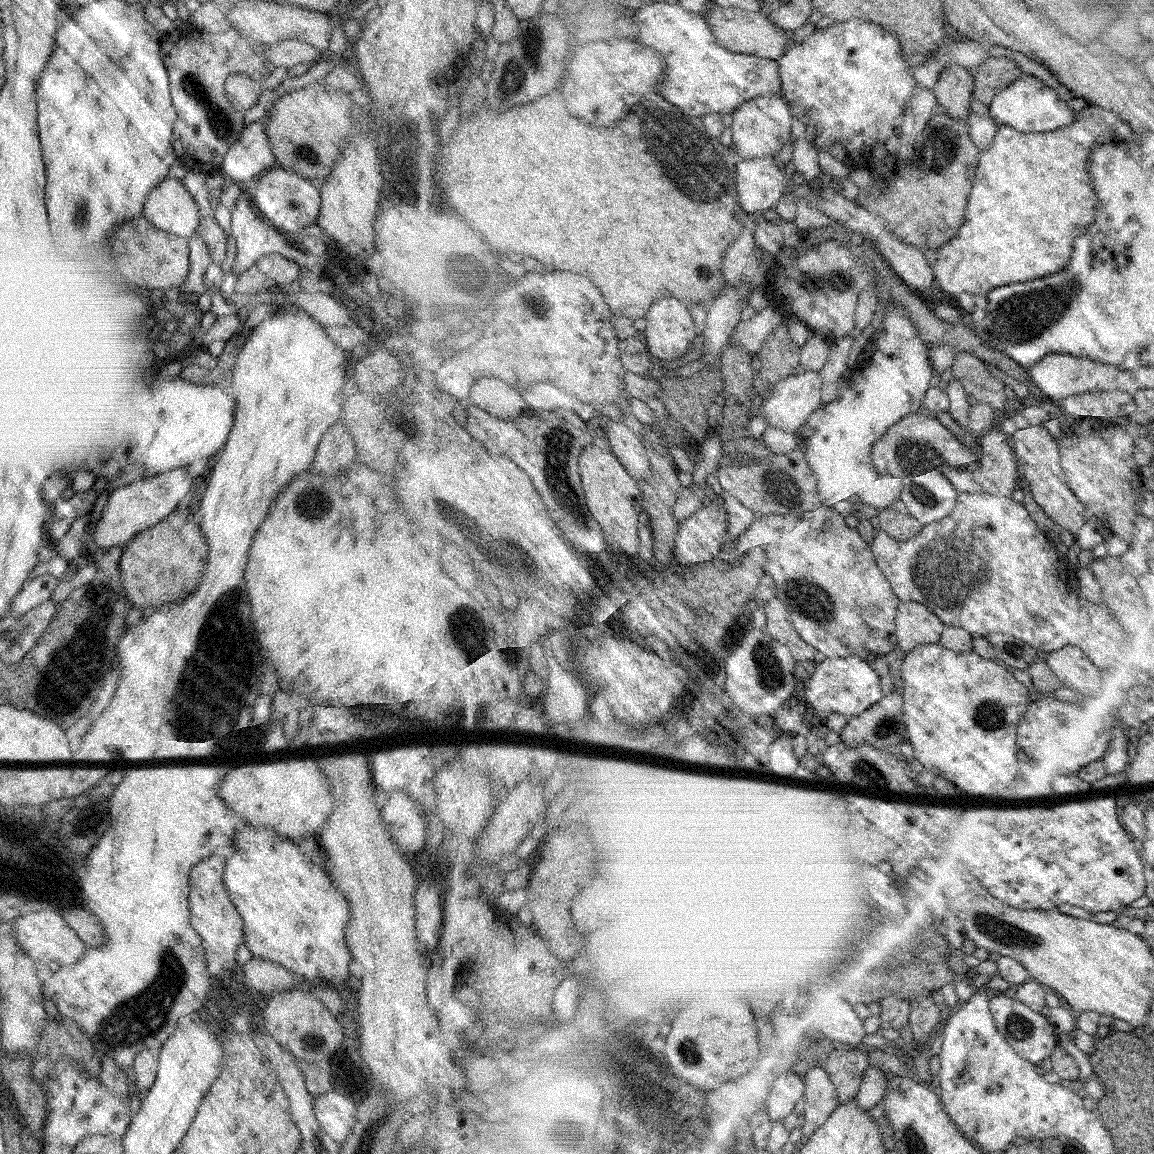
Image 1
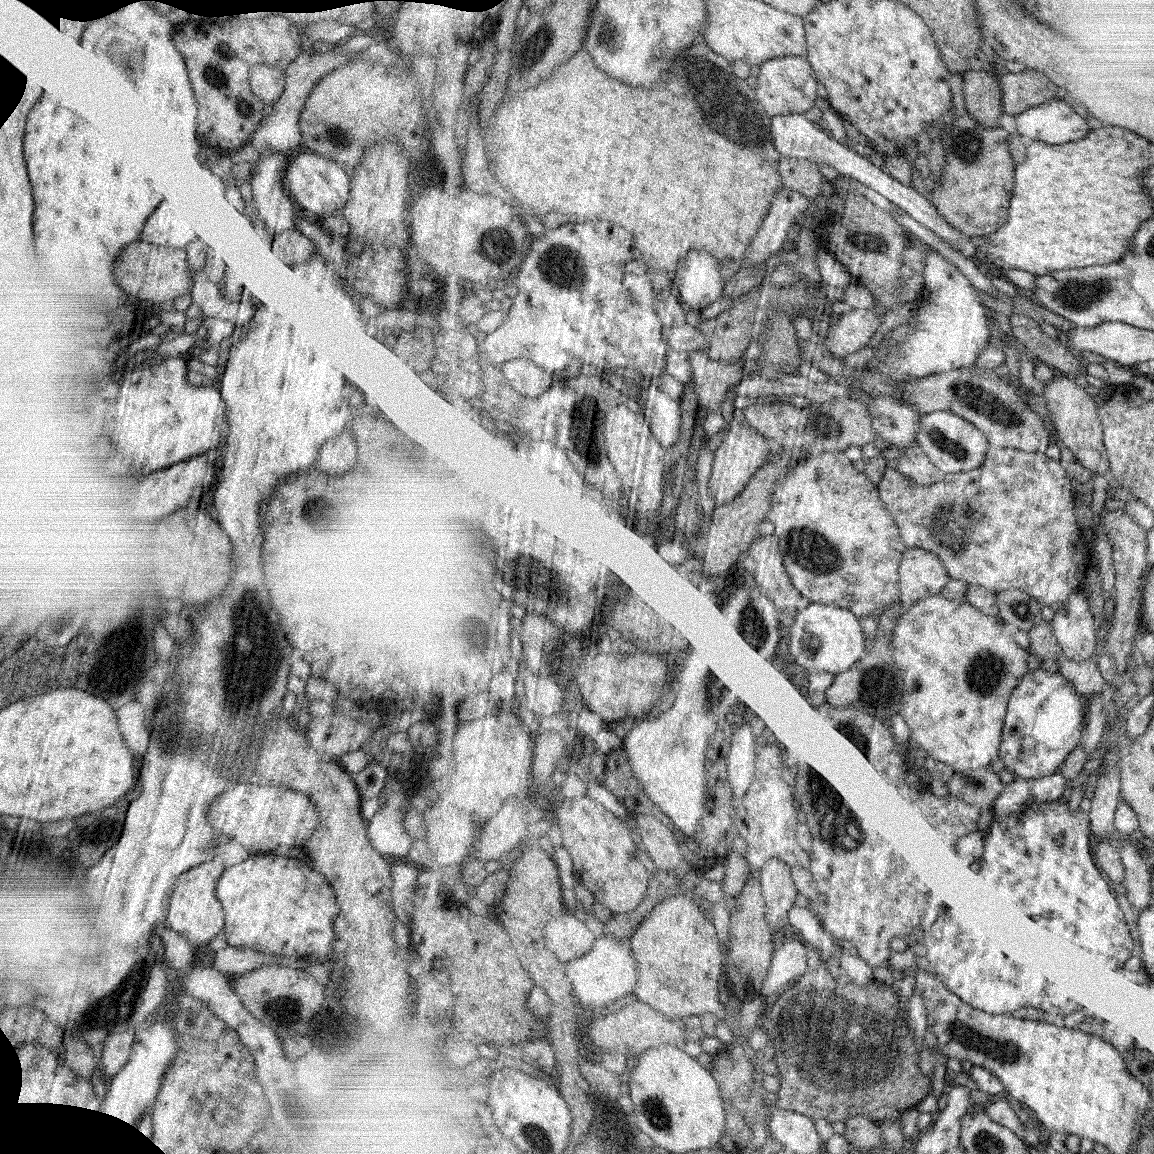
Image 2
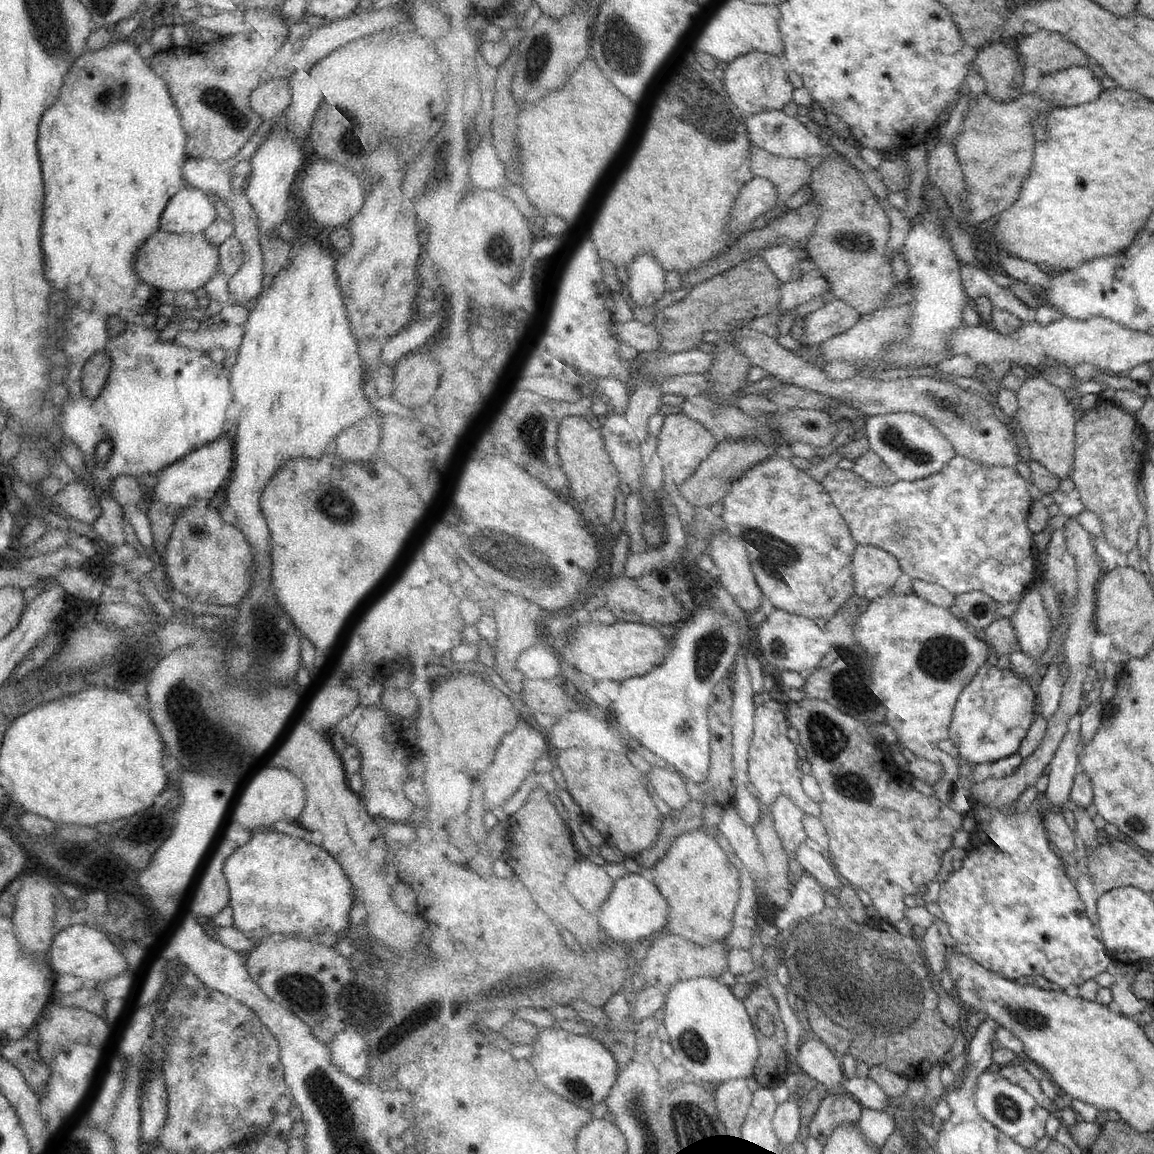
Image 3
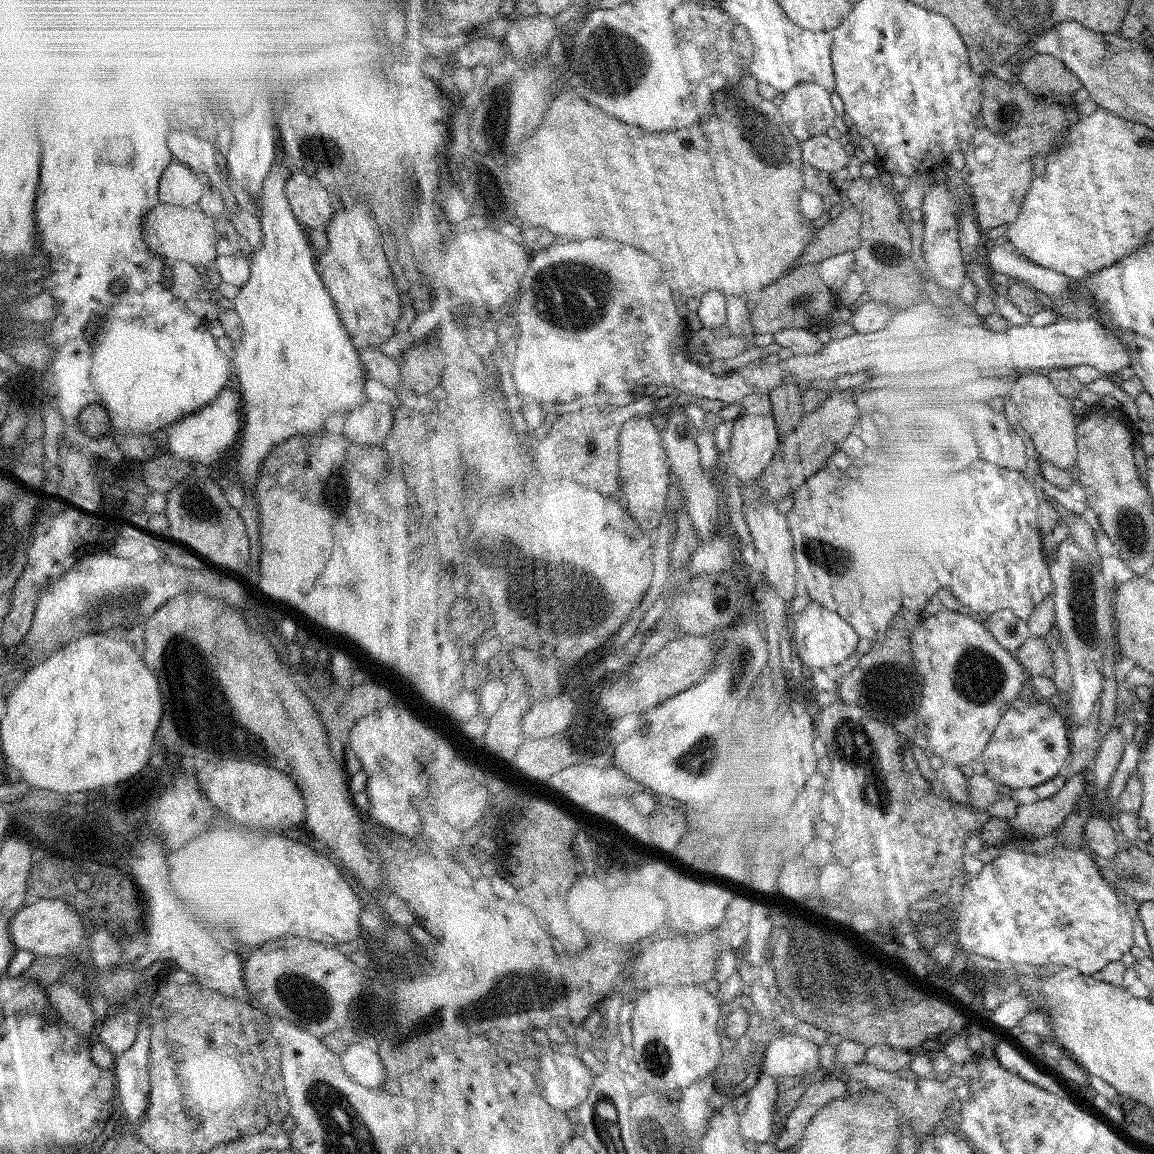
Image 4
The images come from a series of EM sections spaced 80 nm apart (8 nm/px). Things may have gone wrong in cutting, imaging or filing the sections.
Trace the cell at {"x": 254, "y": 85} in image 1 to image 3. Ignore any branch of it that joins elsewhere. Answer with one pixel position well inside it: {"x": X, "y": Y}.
{"x": 270, "y": 97}

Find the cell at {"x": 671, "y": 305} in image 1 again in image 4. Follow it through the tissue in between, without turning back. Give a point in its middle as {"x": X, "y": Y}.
{"x": 713, "y": 312}

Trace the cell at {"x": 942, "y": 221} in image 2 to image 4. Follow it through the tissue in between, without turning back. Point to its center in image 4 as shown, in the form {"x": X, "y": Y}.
{"x": 821, "y": 152}

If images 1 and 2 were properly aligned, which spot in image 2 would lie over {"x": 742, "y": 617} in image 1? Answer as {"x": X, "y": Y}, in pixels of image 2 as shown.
{"x": 728, "y": 567}

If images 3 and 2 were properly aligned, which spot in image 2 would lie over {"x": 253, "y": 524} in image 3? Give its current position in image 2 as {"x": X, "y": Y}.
{"x": 243, "y": 528}

